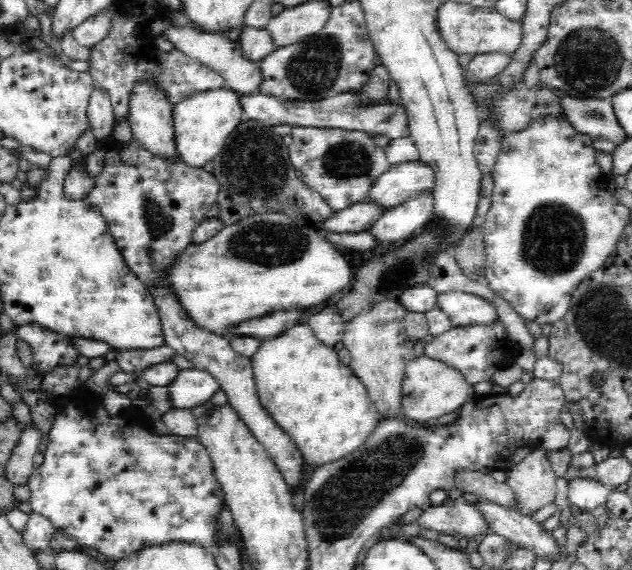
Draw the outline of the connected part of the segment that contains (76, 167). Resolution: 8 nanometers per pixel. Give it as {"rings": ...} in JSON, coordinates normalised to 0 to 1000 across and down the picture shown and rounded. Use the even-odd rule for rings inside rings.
{"rings":[[[123,261],[116,268],[109,268],[109,277],[114,279],[114,291],[104,304],[100,333],[111,342],[112,349],[134,347],[138,339],[153,325],[153,309],[141,302],[136,286],[136,272],[128,270]]]}

